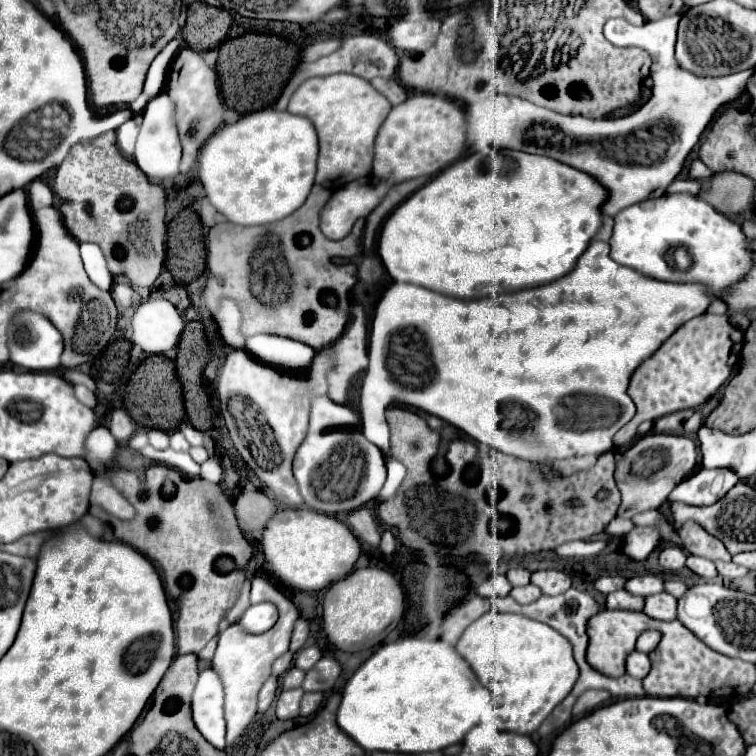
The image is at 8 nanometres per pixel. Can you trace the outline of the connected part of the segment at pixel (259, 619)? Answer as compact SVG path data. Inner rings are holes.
M262 602L250 606L238 624L250 634L262 634L268 632L276 624L276 620L278 620L278 608L272 602Z

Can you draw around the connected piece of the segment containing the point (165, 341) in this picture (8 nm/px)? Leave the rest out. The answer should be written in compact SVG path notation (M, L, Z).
M150 298L142 302L132 318L132 342L146 354L164 354L178 346L184 332L182 314L162 298Z

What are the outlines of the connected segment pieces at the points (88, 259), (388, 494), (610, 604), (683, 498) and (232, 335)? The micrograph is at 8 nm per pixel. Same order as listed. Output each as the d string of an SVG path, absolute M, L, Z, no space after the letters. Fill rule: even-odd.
M80 244L80 254L82 254L82 262L84 262L84 270L88 278L102 290L110 290L112 274L106 268L102 250L96 244Z
M382 446L382 452L384 452L384 458L386 458L388 480L386 480L384 488L380 490L380 496L376 498L378 502L384 502L384 500L392 498L392 496L394 496L394 492L398 490L398 486L402 484L402 478L404 478L404 474L406 474L406 468L404 468L404 466L402 466L398 460L394 460L394 458L390 456L390 446Z
M616 590L608 594L606 608L610 610L632 610L632 612L642 612L644 610L644 598L630 594L626 590Z
M700 468L696 474L682 480L672 490L668 500L692 506L708 506L712 502L718 502L738 480L740 480L738 474L730 468L718 468L718 470Z
M222 300L218 312L214 314L224 342L232 348L244 348L244 336L240 334L240 310L234 300Z

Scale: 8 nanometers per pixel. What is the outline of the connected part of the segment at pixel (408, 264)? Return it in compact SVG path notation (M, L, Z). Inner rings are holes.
M498 150L494 156L484 156L484 154L476 152L476 154L466 156L464 160L460 158L454 164L450 164L444 172L440 172L426 186L422 186L408 200L404 200L404 204L400 208L396 208L396 212L392 212L392 216L382 226L378 252L380 252L380 258L382 258L388 274L396 282L410 282L410 284L426 286L434 292L454 296L454 298L496 296L500 292L500 286L502 286L502 292L514 292L514 290L522 290L522 288L530 288L530 286L538 286L538 284L548 284L552 280L566 276L574 268L576 260L590 246L590 242L598 234L598 230L602 228L602 216L604 216L602 206L606 200L608 200L608 190L594 176L590 176L582 170L576 170L568 164L562 164L554 158L536 156L536 154L528 154L528 152L514 152L514 150Z

